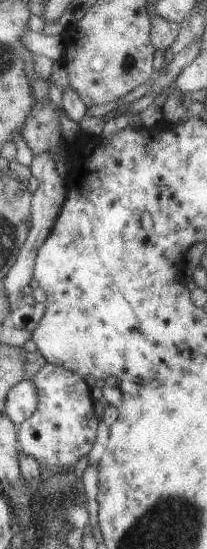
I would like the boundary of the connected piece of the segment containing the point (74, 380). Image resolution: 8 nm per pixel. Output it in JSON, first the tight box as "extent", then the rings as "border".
{"extent":[17,363,98,471],"border":[[[45,363],[29,379],[34,382],[38,403],[35,410],[17,426],[19,454],[31,456],[40,468],[51,467],[53,471],[72,468],[78,458],[91,450],[98,425],[90,395],[91,382],[51,363]]]}

